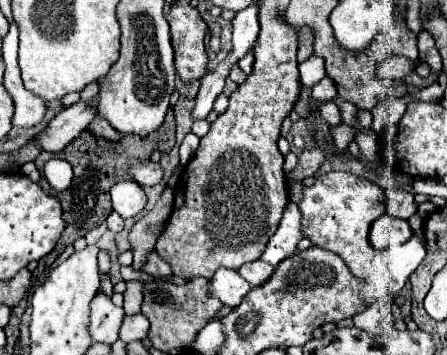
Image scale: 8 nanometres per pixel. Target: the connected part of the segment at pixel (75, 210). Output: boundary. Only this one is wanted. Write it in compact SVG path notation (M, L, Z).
M169 108L167 118L163 122L163 126L147 136L135 136L135 134L123 134L121 140L111 142L105 140L101 136L95 136L89 128L83 130L79 134L79 138L71 140L61 152L41 152L35 160L37 168L43 170L43 164L49 158L63 158L73 166L73 182L69 186L69 190L63 192L55 192L61 202L63 202L63 220L67 224L65 232L61 234L61 242L63 246L73 244L77 238L85 236L89 230L97 228L101 222L105 222L105 218L113 212L111 208L111 198L109 198L109 188L121 180L131 180L123 174L123 164L129 158L149 158L153 150L161 150L161 152L169 152L175 144L175 112L173 108Z

